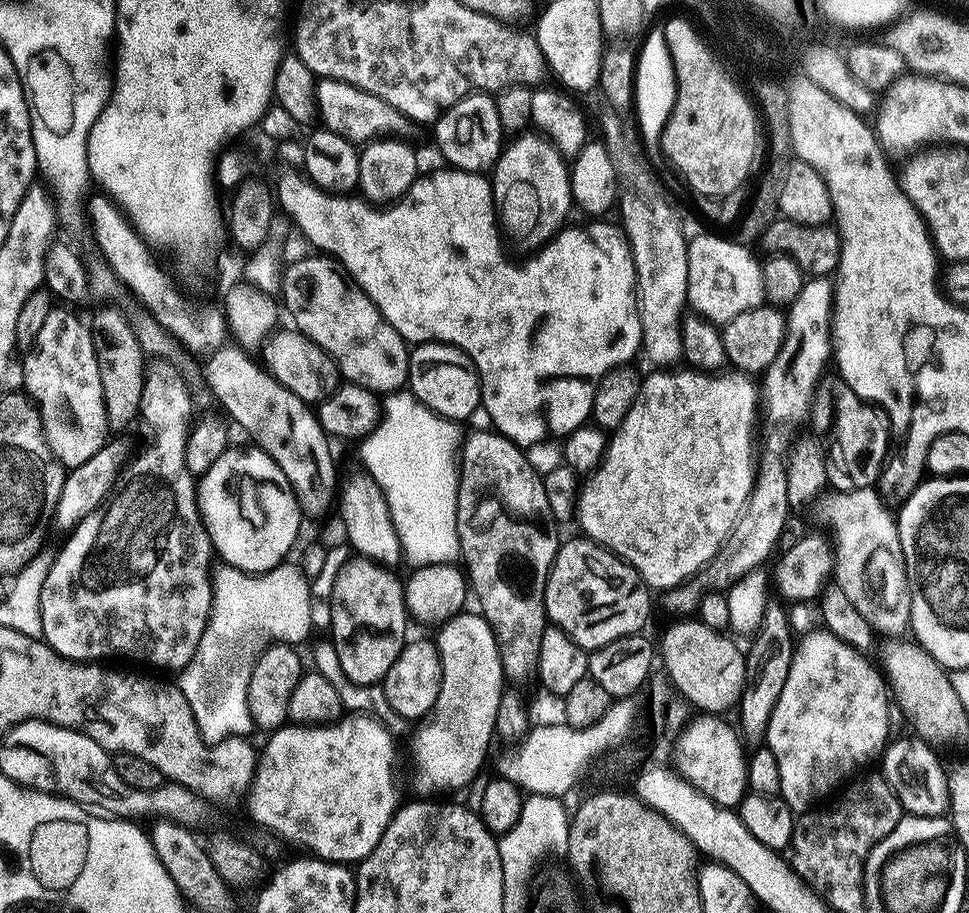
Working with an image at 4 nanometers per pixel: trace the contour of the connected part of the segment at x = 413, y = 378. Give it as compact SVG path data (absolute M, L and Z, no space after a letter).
M429 342L411 349L408 358L408 383L413 396L418 397L429 410L444 416L447 420L464 422L481 407L480 376L472 360L462 349L452 344Z

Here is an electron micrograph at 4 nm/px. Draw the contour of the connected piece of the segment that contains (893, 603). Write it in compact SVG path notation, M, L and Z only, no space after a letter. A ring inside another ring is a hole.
M875 487L849 492L828 490L815 501L815 506L817 522L832 531L835 585L845 591L858 614L862 614L873 629L907 629L912 618L912 592L908 588L900 526L893 509Z

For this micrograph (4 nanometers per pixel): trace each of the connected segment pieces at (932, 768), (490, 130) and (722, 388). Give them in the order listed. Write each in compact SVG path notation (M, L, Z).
M921 738L911 739L893 739L887 745L882 756L885 768L883 771L894 778L896 796L900 799L901 809L905 813L914 816L943 817L952 806L952 794L948 789L949 773L946 768L944 772L939 758L936 757L937 749L932 744Z
M473 92L471 96L464 96L457 104L450 106L435 121L435 128L434 144L440 148L445 161L453 169L462 172L484 174L495 169L506 144L506 133L498 118L496 101L491 95L482 92Z
M652 370L649 376L645 375L640 381L640 393L630 406L630 414L620 424L619 428L611 433L608 442L608 451L604 454L604 461L596 467L583 481L578 501L578 525L585 537L610 549L616 556L622 557L648 585L649 589L667 590L675 588L691 580L700 569L705 568L720 552L720 547L732 533L732 528L748 506L748 496L752 492L754 479L754 452L752 456L752 423L756 420L758 409L758 388L751 384L749 377L744 374L709 374L695 370L676 372L680 370Z

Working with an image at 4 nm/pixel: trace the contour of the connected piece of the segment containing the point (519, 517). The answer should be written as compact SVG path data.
M487 430L488 432L476 432L472 437L463 441L458 457L460 461L460 485L458 486L458 498L456 499L456 529L458 530L458 538L460 539L460 554L463 563L468 563L466 567L466 579L470 585L470 592L473 597L480 596L479 615L484 617L486 623L492 627L492 633L496 639L496 645L500 651L500 661L502 662L502 670L504 671L505 681L520 684L523 680L528 680L537 675L540 662L539 654L542 646L542 634L546 627L546 613L544 610L544 595L546 594L546 582L548 581L548 571L552 568L552 563L556 557L556 551L560 549L562 536L559 536L558 525L552 517L550 510L550 502L546 502L546 490L541 473L536 473L536 468L530 461L524 457L525 449L521 445L516 444L513 440L507 440L495 430Z

